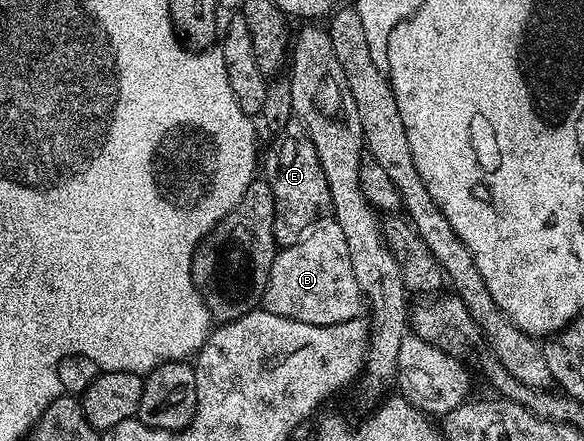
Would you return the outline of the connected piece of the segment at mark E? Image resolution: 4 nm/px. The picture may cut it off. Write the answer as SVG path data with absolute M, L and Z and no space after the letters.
M291 120L276 135L269 155L263 158L263 174L269 183L275 200L275 228L273 235L278 247L295 244L311 223L324 218L331 210L331 192L323 176L323 168L317 159L315 146L302 122Z

